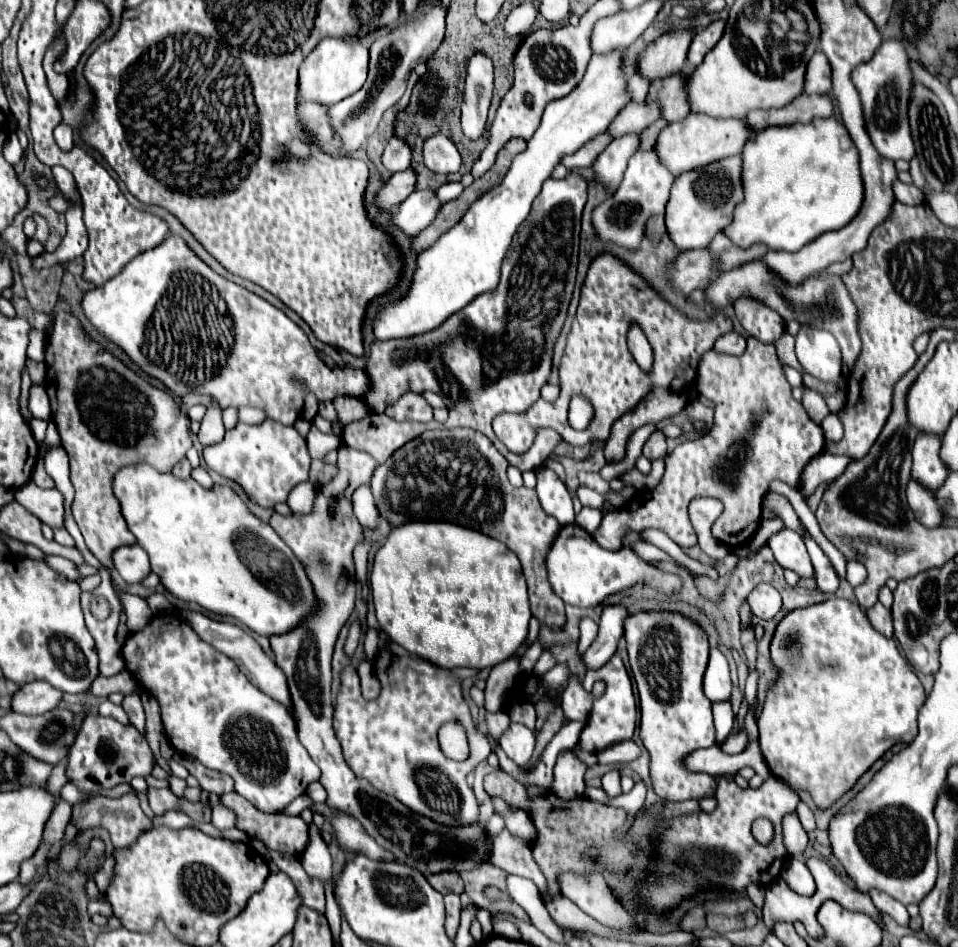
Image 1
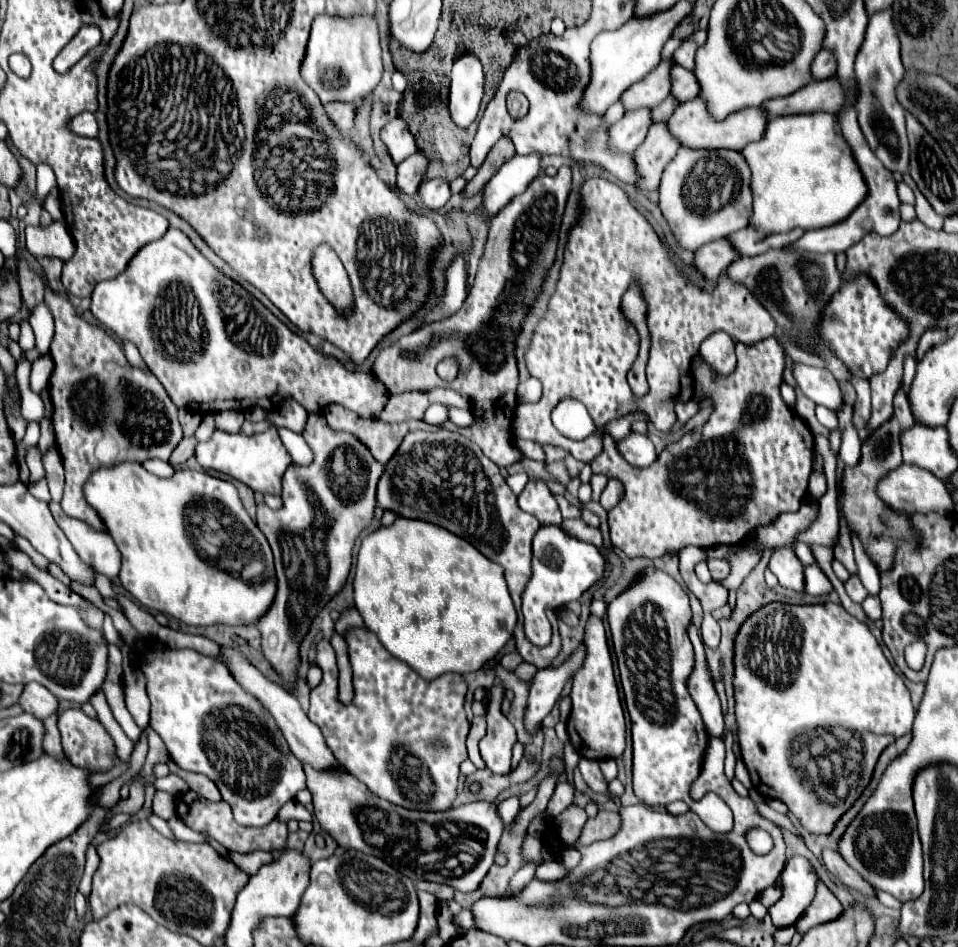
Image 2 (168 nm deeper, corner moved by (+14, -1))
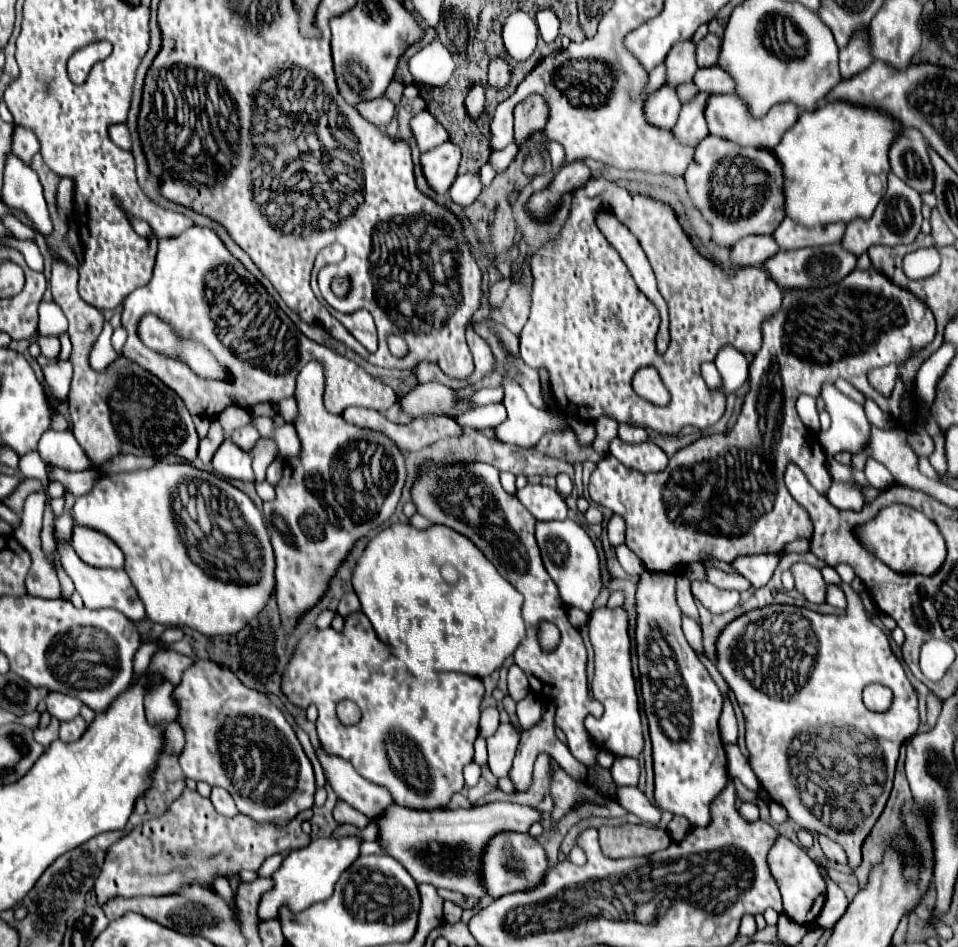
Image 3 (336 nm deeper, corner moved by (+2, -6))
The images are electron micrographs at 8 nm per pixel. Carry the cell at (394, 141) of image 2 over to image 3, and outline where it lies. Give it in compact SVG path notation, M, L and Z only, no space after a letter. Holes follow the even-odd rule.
M428 110L416 114L410 126L420 146L420 152L426 152L448 140L448 132L444 130L444 126L440 126L440 122L436 122L436 118L432 118L432 114L428 114Z

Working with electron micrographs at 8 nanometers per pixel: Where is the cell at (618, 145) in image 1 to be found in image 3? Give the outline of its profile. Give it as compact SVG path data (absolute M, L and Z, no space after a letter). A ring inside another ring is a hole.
M664 84L656 92L652 92L646 100L646 118L658 126L658 128L672 128L678 120L678 112L682 108L682 102L676 94L674 86Z

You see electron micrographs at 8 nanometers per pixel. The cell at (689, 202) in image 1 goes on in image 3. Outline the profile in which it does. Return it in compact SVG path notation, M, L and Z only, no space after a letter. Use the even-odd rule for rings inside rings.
M706 136L698 144L684 178L694 206L710 222L714 240L720 246L734 246L736 240L748 234L772 234L786 216L784 174L772 150L740 146L732 140Z

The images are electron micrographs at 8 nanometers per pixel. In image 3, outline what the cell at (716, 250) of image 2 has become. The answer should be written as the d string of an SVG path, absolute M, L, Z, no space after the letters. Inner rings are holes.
M744 236L732 246L732 260L742 266L758 266L772 258L780 248L772 242L772 236Z

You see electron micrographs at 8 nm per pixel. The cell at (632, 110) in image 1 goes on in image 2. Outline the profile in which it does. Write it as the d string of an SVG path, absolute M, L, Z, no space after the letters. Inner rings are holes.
M662 61L654 71L650 71L640 83L626 89L620 97L624 109L654 109L670 95L670 61Z

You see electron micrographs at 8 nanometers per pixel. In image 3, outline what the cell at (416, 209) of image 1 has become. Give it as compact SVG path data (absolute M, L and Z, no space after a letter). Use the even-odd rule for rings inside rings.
M478 172L460 174L450 188L452 200L460 206L472 204L480 196L480 192L482 192L482 184L480 184L480 174Z

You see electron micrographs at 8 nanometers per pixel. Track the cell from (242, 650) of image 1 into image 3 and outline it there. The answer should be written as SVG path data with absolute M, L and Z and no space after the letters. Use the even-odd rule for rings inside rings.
M318 750L316 754L322 762L326 780L330 782L338 798L348 802L370 820L380 818L380 814L384 814L384 810L388 810L388 806L394 802L392 794L386 788L364 780L346 760L328 756L324 750Z

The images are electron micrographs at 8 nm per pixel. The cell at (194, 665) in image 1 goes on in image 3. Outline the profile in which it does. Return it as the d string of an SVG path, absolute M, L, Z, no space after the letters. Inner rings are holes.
M196 660L192 668L184 672L180 686L174 690L180 714L178 720L186 730L186 746L180 754L180 766L186 778L204 780L210 786L220 786L228 790L238 806L238 810L256 822L272 822L276 826L286 826L298 812L314 806L314 772L306 758L292 726L284 718L282 710L270 702L266 694L246 688L230 670L220 668L208 660ZM236 728L254 728L254 740L236 734Z

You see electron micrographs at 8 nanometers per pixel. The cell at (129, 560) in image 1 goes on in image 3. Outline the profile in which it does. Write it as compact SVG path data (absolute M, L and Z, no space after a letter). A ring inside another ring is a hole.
M76 526L72 534L72 546L74 546L74 552L88 566L112 568L112 570L124 568L124 554L120 552L120 548L96 530Z

